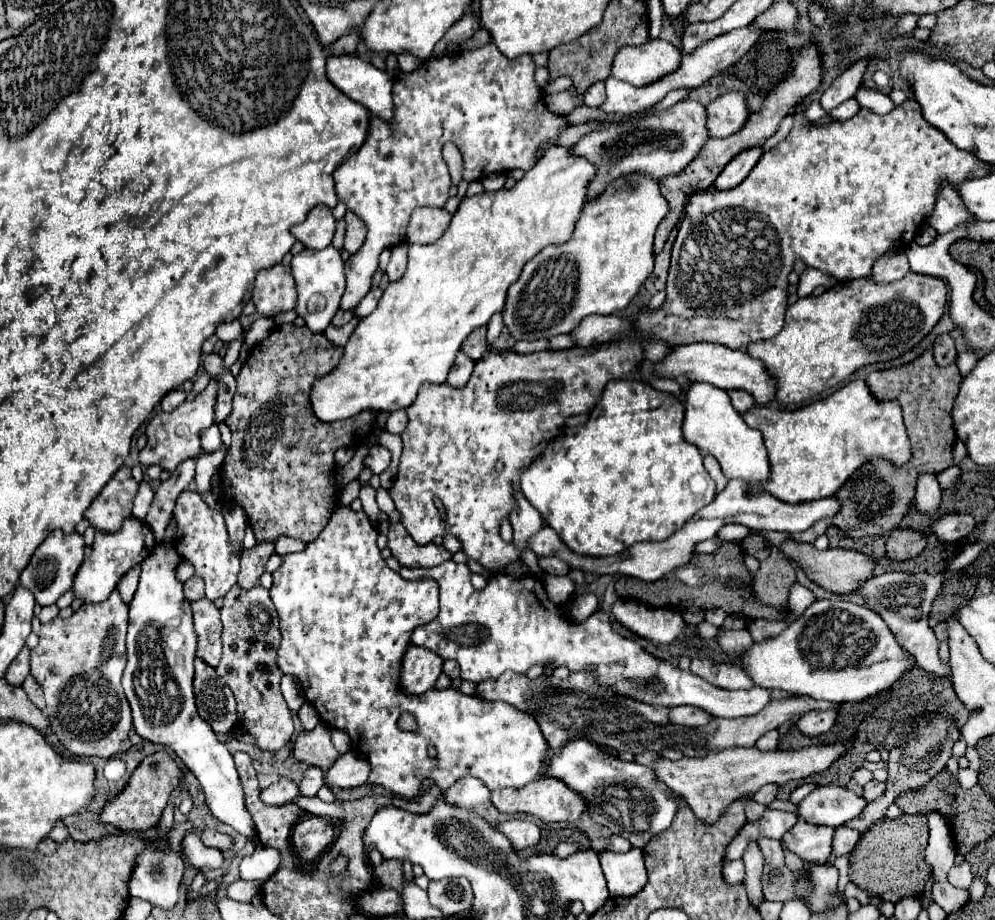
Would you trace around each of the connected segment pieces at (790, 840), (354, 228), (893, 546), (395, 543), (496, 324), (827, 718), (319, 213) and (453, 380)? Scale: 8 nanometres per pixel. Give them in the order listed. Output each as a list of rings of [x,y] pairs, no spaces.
[[[798,818],[798,822],[782,836],[782,840],[804,862],[826,864],[832,854],[832,836],[834,836],[834,828],[814,826]]]
[[[346,212],[344,216],[346,220],[346,242],[344,242],[344,250],[348,250],[350,254],[358,252],[360,246],[364,244],[366,238],[366,226],[362,224],[362,220],[354,214],[354,212]]]
[[[896,528],[890,532],[890,558],[894,560],[906,560],[918,556],[926,546],[926,536],[922,530],[912,528]]]
[[[392,524],[388,532],[388,548],[392,550],[392,556],[402,564],[402,566],[424,566],[432,568],[438,566],[446,560],[452,558],[444,546],[428,544],[428,546],[418,546],[406,532],[402,524]]]
[[[494,314],[494,318],[490,320],[490,324],[488,324],[488,336],[486,336],[486,340],[488,340],[488,346],[492,346],[492,342],[496,342],[496,338],[500,336],[500,332],[502,332],[502,314]]]
[[[830,708],[830,710],[812,710],[806,712],[800,720],[798,720],[798,728],[802,734],[806,736],[820,736],[824,732],[828,732],[834,726],[838,710]]]
[[[314,206],[306,220],[292,226],[290,232],[296,236],[296,240],[300,240],[306,248],[312,250],[322,250],[326,246],[332,244],[332,236],[334,236],[334,216],[332,210],[328,206]]]
[[[458,354],[456,360],[454,360],[454,366],[450,368],[450,374],[448,374],[448,380],[446,384],[450,384],[452,388],[462,388],[468,384],[468,378],[474,370],[474,362],[466,356],[466,354]]]

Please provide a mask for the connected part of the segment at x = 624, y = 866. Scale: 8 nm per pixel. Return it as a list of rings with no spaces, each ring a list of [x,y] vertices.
[[[632,848],[626,854],[602,852],[602,868],[612,868],[612,878],[620,878],[620,896],[634,896],[646,884],[646,868],[640,848]]]

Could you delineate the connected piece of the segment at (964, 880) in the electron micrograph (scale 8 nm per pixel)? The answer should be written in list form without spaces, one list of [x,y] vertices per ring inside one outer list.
[[[962,862],[962,864],[954,864],[948,872],[948,882],[952,886],[958,886],[958,888],[970,888],[972,884],[972,872],[970,872],[970,864],[968,862]]]

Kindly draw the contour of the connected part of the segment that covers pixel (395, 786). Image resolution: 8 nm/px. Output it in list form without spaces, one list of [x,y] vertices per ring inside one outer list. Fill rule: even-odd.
[[[336,506],[330,522],[328,522],[328,526],[324,528],[324,532],[314,542],[306,544],[306,548],[302,552],[294,552],[294,554],[284,554],[282,556],[280,568],[272,574],[274,584],[270,588],[270,596],[272,596],[272,602],[276,606],[278,620],[280,620],[280,632],[282,632],[282,642],[280,642],[278,658],[276,658],[276,664],[278,664],[280,672],[290,674],[294,680],[298,680],[298,684],[300,684],[300,688],[304,692],[304,698],[314,706],[314,710],[318,712],[318,716],[320,716],[322,722],[326,722],[330,728],[342,730],[342,732],[346,732],[350,736],[352,750],[370,762],[368,782],[370,784],[380,784],[386,790],[390,790],[394,794],[400,794],[404,798],[416,798],[420,794],[422,782],[428,780],[428,778],[434,780],[446,792],[456,780],[460,780],[464,776],[474,776],[474,778],[482,780],[490,790],[498,790],[498,788],[522,788],[528,782],[532,782],[538,776],[542,776],[544,764],[550,758],[550,748],[548,748],[548,744],[546,744],[546,740],[544,740],[544,736],[542,736],[542,732],[540,732],[534,716],[530,716],[528,712],[516,710],[512,704],[506,704],[506,702],[490,702],[490,700],[482,700],[478,696],[468,696],[468,694],[464,694],[464,692],[460,692],[456,688],[446,688],[446,690],[430,688],[428,692],[424,692],[420,696],[404,694],[404,690],[400,688],[402,658],[404,658],[406,648],[410,646],[410,636],[412,636],[414,628],[418,628],[422,624],[428,624],[430,620],[434,620],[438,616],[438,584],[434,580],[430,580],[430,578],[408,582],[398,572],[392,572],[386,566],[386,560],[382,558],[380,548],[376,546],[376,538],[378,538],[378,530],[370,522],[370,518],[368,518],[368,514],[364,510],[354,512],[350,506]],[[402,712],[410,712],[416,718],[418,730],[414,730],[414,732],[402,732],[402,730],[398,730],[396,722],[398,722],[398,718],[400,718]]]

